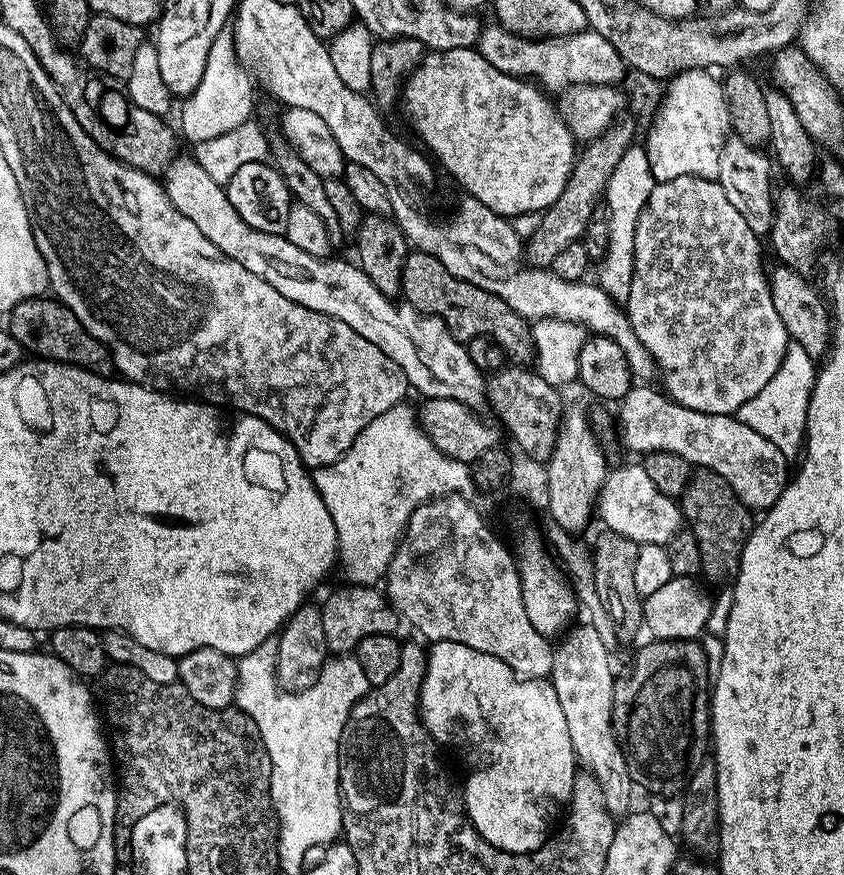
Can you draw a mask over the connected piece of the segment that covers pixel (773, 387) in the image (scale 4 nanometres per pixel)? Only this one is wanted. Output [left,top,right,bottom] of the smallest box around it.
[735,343,817,457]

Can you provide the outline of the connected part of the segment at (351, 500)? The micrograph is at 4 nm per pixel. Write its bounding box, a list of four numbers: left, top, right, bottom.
[314,402,474,585]

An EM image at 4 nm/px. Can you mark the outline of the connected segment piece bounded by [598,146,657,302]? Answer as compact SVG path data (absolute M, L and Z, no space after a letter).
M633 146L626 150L626 154L622 154L622 159L614 168L614 174L610 174L610 182L604 191L604 200L608 204L606 212L610 222L610 242L608 249L604 251L604 259L598 264L598 283L617 302L627 301L630 294L634 270L634 230L638 226L638 214L642 214L642 206L646 206L656 184L646 150L642 146Z

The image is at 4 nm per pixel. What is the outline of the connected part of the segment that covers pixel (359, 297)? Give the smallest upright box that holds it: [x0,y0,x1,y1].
[163,159,485,410]

